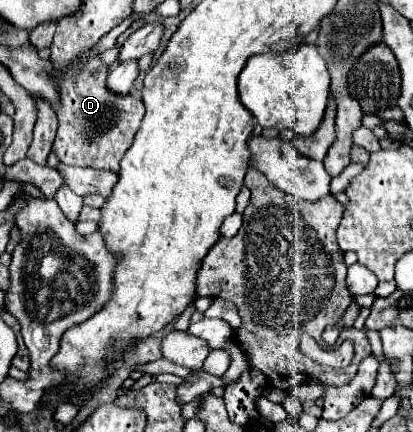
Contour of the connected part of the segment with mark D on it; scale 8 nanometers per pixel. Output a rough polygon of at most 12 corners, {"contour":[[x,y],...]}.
{"contour":[[95,58],[63,76],[53,152],[117,174],[145,106]]}

